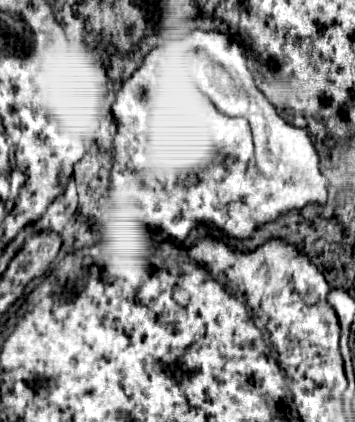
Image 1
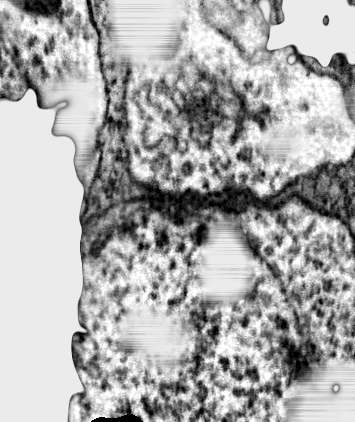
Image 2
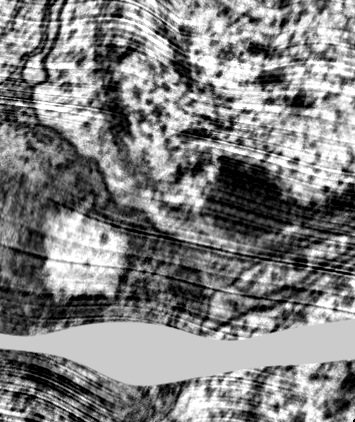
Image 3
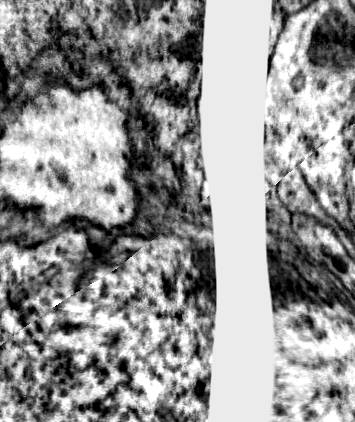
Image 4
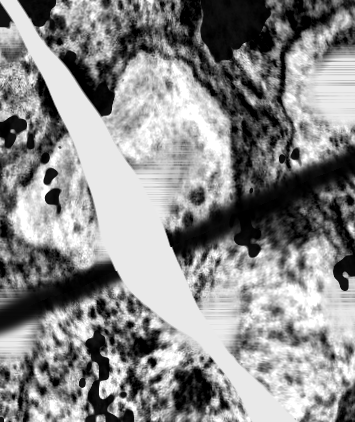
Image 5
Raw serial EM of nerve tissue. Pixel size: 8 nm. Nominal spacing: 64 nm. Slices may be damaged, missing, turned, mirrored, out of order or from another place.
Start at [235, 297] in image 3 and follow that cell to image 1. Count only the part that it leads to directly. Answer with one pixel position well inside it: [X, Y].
[57, 215]

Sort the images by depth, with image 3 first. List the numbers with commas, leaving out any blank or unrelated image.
3, 4, 5, 1, 2

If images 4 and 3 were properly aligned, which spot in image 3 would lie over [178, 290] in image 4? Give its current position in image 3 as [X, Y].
[214, 160]

